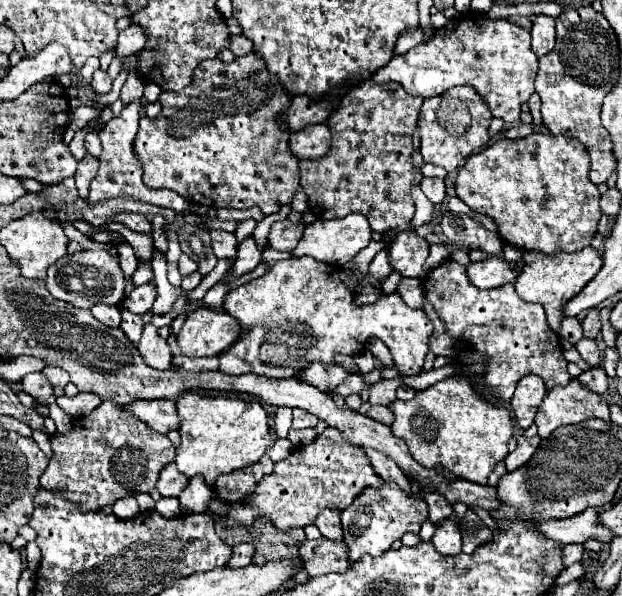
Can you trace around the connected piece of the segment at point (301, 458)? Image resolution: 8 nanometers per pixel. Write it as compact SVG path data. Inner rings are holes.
M327 427L313 443L297 447L289 457L275 463L273 473L257 485L257 491L249 495L245 503L229 505L221 499L213 499L209 509L217 515L229 515L243 527L251 527L259 515L269 515L277 529L287 531L291 527L311 525L325 507L349 507L349 503L353 503L367 485L381 485L381 477L373 471L369 459L361 449L357 449L357 445L345 443L337 429Z

